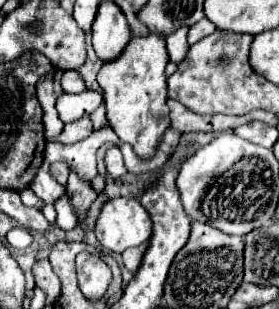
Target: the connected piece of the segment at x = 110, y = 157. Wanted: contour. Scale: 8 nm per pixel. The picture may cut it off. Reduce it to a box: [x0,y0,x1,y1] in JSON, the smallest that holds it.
[104,146,127,179]

